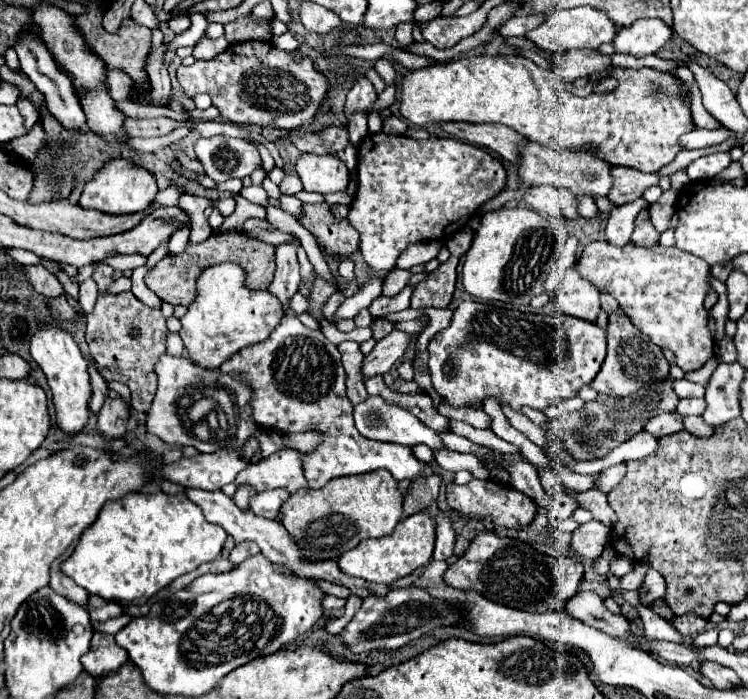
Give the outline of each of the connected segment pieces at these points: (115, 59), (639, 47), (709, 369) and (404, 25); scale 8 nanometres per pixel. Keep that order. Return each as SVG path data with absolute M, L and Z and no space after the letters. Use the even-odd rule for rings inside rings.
M91 2L91 4L87 4L85 14L75 16L75 24L85 34L87 44L91 46L91 50L97 56L101 56L101 60L107 62L107 68L121 68L121 70L131 74L131 78L137 84L137 92L139 92L137 102L151 104L151 96L149 96L151 84L145 84L145 72L143 72L143 60L145 60L145 56L147 56L147 52L151 48L151 30L145 28L145 26L139 26L135 20L125 20L115 34L109 34L101 24L101 14L103 14L103 10L95 2Z
M643 18L635 20L629 28L621 28L613 38L613 46L617 54L631 54L631 56L647 56L657 52L669 38L673 30L657 18Z
M713 356L711 360L707 360L707 364L703 364L699 370L695 370L695 372L691 372L691 374L685 374L685 378L687 380L691 380L691 382L699 382L699 384L707 384L709 382L709 376L713 374L713 370L717 368L717 364L719 364L719 358L717 356Z
M411 20L411 22L401 22L401 24L397 26L397 42L399 42L401 48L407 48L407 46L411 46L411 44L415 42L415 38L413 38L415 26L417 26L415 20Z

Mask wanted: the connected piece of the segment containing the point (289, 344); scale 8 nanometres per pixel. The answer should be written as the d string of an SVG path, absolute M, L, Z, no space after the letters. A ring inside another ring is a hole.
M293 312L285 314L285 320L271 332L269 340L235 352L221 364L221 370L241 376L253 386L253 418L261 428L279 434L307 430L325 434L317 450L305 458L309 488L321 488L337 476L365 474L377 468L389 470L395 480L413 480L421 476L425 468L431 468L431 464L419 460L409 446L369 440L357 432L353 424L353 404L345 396L347 374L337 346L331 344L321 330L305 328Z

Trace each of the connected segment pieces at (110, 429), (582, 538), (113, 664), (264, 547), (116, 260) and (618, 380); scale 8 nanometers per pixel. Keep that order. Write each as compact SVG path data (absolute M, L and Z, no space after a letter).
M107 398L103 408L99 410L97 428L107 438L119 438L127 430L127 420L131 416L131 406L125 398Z
M591 520L591 522L581 524L572 533L571 548L577 554L585 556L587 560L593 560L609 544L609 536L611 536L611 528L609 526L605 526L599 520Z
M93 620L93 638L91 638L91 650L81 658L83 668L93 676L93 678L103 678L107 674L113 674L121 668L121 664L125 664L129 660L127 652L115 642L115 636L99 632L97 624Z
M191 488L191 490L187 490L187 496L189 496L189 500L193 500L197 506L203 508L203 514L205 514L205 518L207 518L209 522L219 524L227 534L231 534L231 536L235 538L235 542L243 542L243 540L253 540L253 542L257 542L259 548L261 548L261 552L263 552L263 556L265 556L267 560L271 560L273 564L283 564L285 568L293 570L293 572L295 572L297 576L301 576L301 578L323 578L323 580L329 580L329 582L347 586L353 594L357 594L357 596L361 596L361 598L367 598L367 596L371 596L371 594L383 596L383 594L387 594L387 592L391 590L387 584L369 584L369 582L365 582L365 580L361 580L361 578L353 578L353 576L343 574L343 572L339 570L337 562L333 562L333 560L325 560L325 562L321 562L321 564L313 564L313 562L301 560L301 554L297 552L297 546L293 544L293 540L289 540L289 534L285 532L285 528L283 528L277 520L267 520L267 518L261 518L261 516L257 516L257 514L253 514L253 512L241 512L241 510L235 506L235 502L233 502L231 498L227 498L221 490L217 490L217 492L205 492L205 490L199 490L199 488L195 488L195 490Z
M117 254L117 256L109 256L109 258L101 260L101 262L107 264L107 266L111 266L113 270L125 272L125 270L133 270L137 266L143 266L145 260L147 260L145 256L121 256L121 254Z
M619 310L609 314L609 328L607 328L607 356L605 362L589 384L599 394L609 394L615 398L625 398L635 394L639 388L649 386L653 382L663 382L669 376L669 362L663 356L661 348L655 346L647 336L643 336L629 318Z

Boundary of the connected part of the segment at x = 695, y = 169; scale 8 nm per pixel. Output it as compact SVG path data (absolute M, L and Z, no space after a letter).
M719 152L719 154L711 154L711 156L703 156L695 162L691 162L687 166L687 176L691 180L711 180L713 176L721 174L729 164L731 164L731 156L729 152Z

